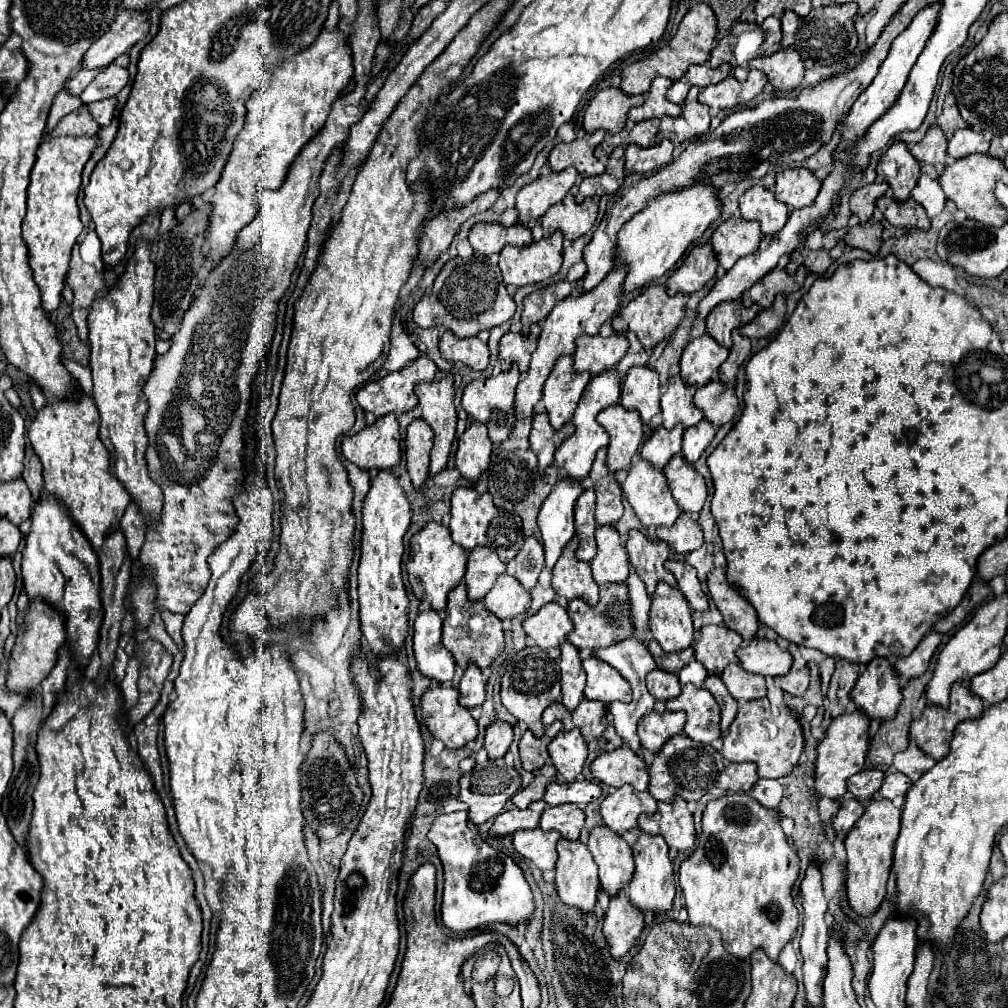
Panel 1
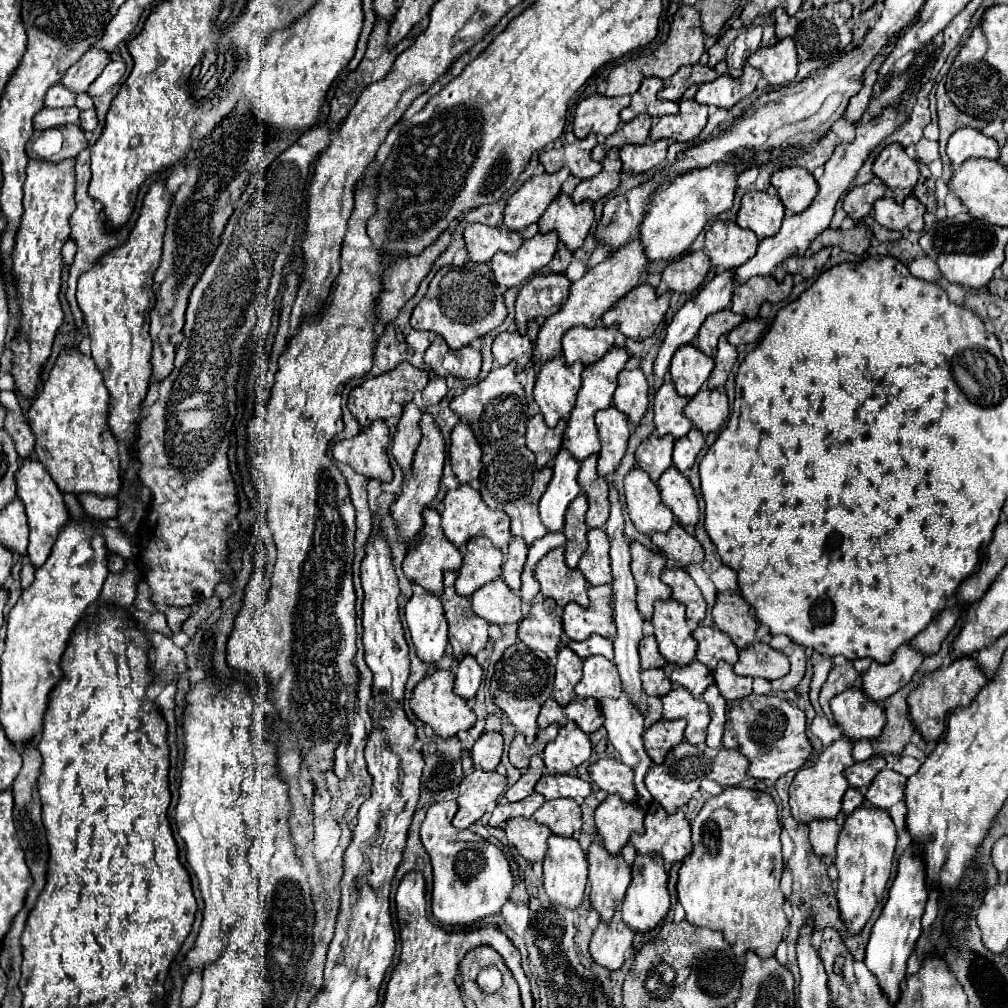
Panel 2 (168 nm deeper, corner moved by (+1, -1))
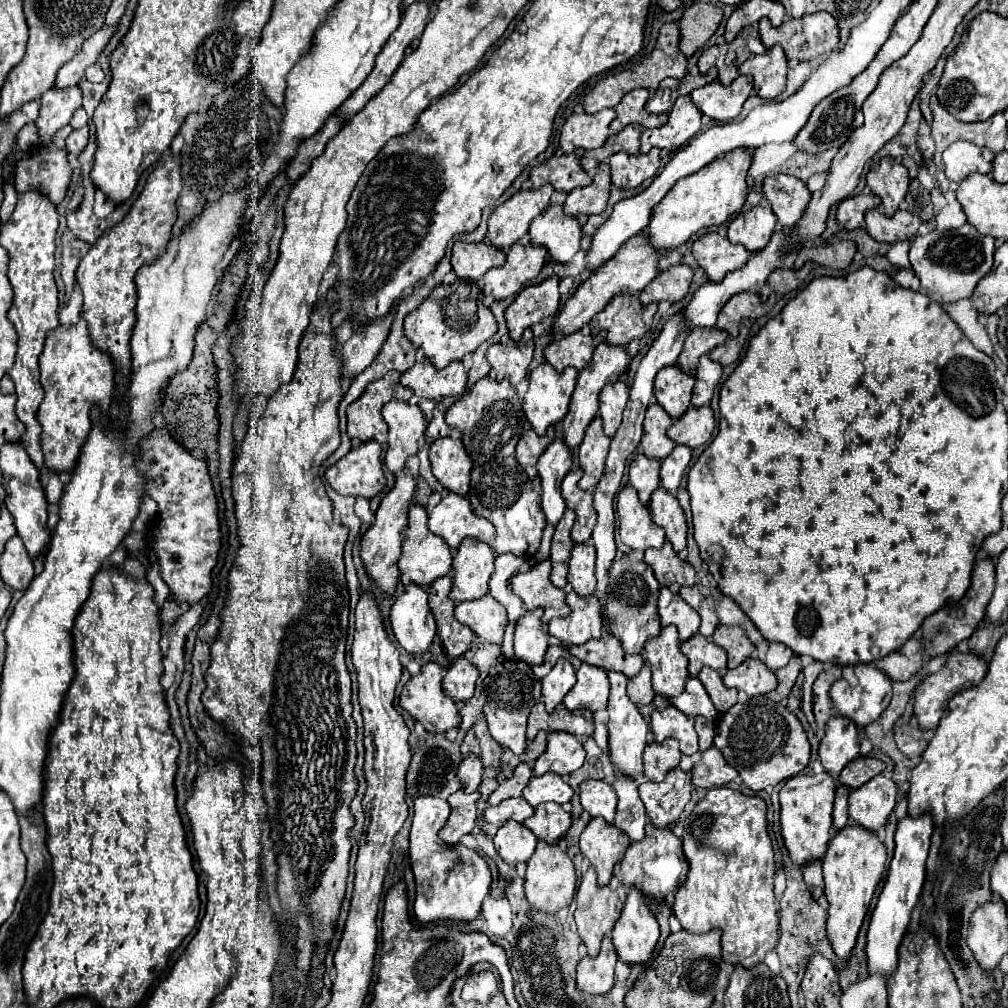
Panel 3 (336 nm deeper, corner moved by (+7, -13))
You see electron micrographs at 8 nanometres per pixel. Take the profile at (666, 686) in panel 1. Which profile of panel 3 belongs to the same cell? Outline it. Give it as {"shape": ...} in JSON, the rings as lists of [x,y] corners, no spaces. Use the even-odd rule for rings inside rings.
{"shape":[[[646,662],[642,670],[628,680],[628,694],[638,706],[646,706],[654,700],[654,690],[650,686],[650,664]]]}

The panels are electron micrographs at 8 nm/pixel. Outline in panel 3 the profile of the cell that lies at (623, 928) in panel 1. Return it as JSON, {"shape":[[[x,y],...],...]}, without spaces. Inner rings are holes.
{"shape":[[[606,936],[602,940],[600,954],[590,958],[582,958],[576,968],[576,984],[578,990],[586,994],[608,994],[614,986],[614,964],[618,956],[614,954],[614,946]]]}

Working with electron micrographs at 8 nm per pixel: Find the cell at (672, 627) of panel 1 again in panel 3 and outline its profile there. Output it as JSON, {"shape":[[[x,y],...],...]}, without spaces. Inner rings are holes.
{"shape":[[[674,626],[662,628],[656,638],[650,638],[650,642],[646,642],[644,650],[652,666],[654,692],[664,698],[678,696],[688,680],[688,662],[684,654],[680,654],[678,632]]]}

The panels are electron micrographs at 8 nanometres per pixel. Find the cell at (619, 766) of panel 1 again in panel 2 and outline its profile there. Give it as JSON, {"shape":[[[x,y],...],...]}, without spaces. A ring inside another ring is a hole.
{"shape":[[[602,758],[588,768],[592,782],[606,790],[608,794],[620,794],[626,802],[636,800],[636,786],[634,786],[634,772],[630,766],[616,758]]]}

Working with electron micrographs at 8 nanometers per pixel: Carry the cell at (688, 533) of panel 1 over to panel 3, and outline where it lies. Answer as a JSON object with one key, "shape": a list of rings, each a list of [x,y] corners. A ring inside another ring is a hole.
{"shape":[[[664,542],[662,548],[646,550],[644,562],[652,566],[660,586],[694,586],[696,584],[696,570],[674,554],[670,542]]]}

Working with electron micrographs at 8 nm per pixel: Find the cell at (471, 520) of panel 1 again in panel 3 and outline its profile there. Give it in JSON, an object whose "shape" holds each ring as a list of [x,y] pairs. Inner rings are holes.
{"shape":[[[454,492],[444,496],[430,512],[428,526],[434,534],[442,536],[452,550],[456,550],[468,536],[488,544],[494,540],[494,524],[488,518],[476,516],[470,502]]]}

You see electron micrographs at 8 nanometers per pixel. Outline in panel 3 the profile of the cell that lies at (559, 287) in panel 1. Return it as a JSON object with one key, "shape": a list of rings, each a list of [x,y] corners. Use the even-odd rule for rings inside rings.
{"shape":[[[550,276],[542,284],[526,286],[506,310],[506,324],[512,340],[520,340],[522,332],[540,322],[550,308],[558,308],[558,276]]]}

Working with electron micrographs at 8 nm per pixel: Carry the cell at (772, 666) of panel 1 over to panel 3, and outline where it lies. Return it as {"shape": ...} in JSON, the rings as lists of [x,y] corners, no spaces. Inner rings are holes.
{"shape":[[[748,658],[738,668],[726,672],[724,684],[728,688],[744,690],[748,696],[760,696],[774,690],[778,686],[778,680],[764,662],[758,658]]]}

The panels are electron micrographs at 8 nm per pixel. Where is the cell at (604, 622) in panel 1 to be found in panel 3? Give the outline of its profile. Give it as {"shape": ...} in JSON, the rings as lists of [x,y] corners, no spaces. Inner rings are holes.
{"shape":[[[574,592],[566,594],[566,604],[570,606],[570,616],[554,618],[550,634],[564,644],[580,646],[592,638],[602,636],[602,604],[594,596],[578,596]]]}

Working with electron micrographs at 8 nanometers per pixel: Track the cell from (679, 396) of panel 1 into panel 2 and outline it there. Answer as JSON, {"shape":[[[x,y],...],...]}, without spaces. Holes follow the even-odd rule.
{"shape":[[[664,382],[654,398],[654,424],[656,434],[666,436],[672,434],[674,438],[680,438],[690,432],[692,422],[684,416],[688,400],[676,392],[676,386],[672,382]]]}

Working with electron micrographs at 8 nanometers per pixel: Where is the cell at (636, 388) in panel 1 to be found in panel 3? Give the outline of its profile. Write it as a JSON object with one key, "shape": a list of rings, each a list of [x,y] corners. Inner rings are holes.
{"shape":[[[624,382],[606,384],[600,392],[600,416],[602,416],[602,428],[606,436],[614,436],[614,430],[618,430],[618,422],[622,422],[622,410],[628,402],[628,386]]]}

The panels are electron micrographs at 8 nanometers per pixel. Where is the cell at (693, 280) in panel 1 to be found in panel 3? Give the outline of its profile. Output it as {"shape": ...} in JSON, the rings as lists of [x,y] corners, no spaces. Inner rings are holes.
{"shape":[[[672,266],[664,272],[660,272],[646,288],[644,292],[650,296],[652,302],[668,300],[668,302],[678,302],[686,296],[690,282],[692,282],[694,272],[688,266]]]}

